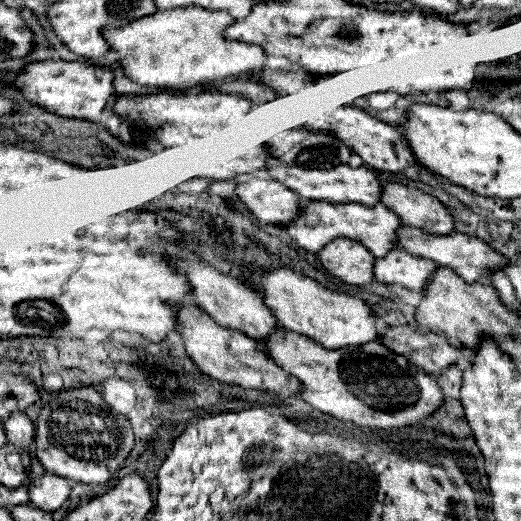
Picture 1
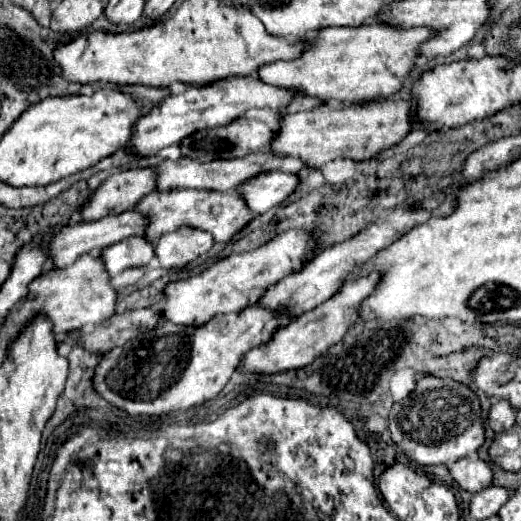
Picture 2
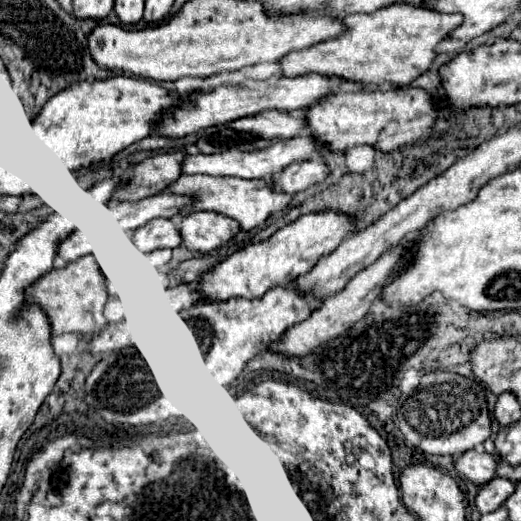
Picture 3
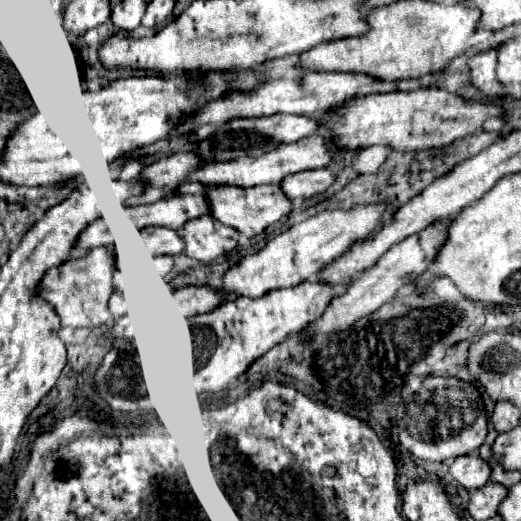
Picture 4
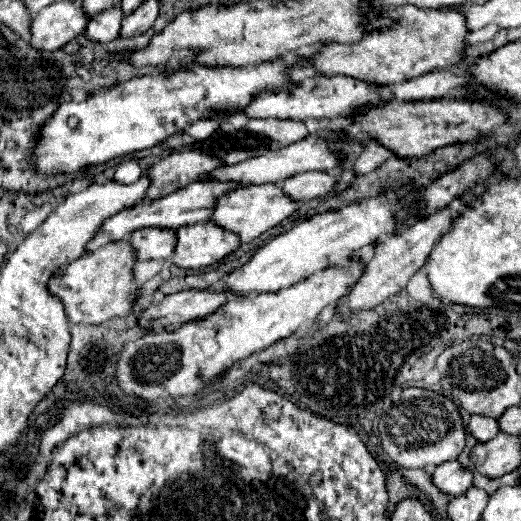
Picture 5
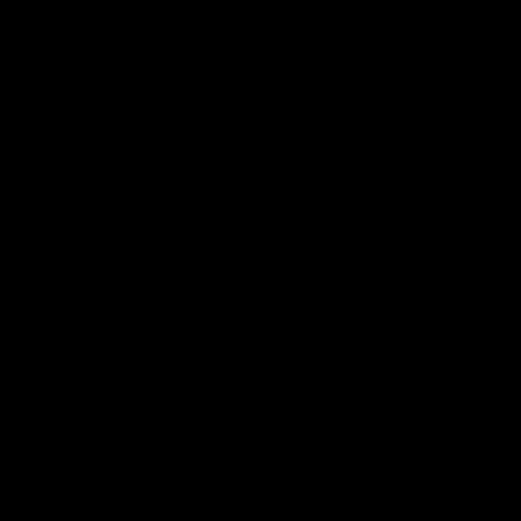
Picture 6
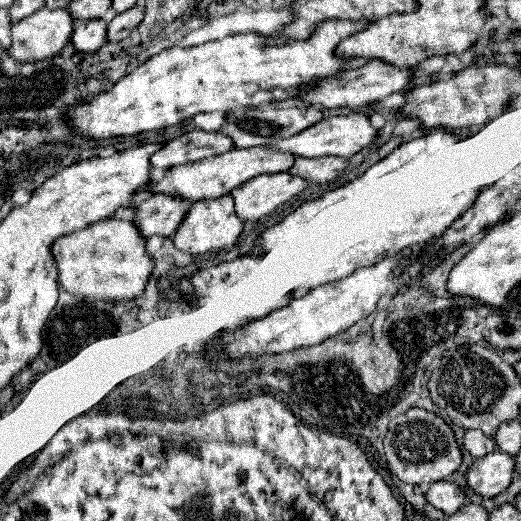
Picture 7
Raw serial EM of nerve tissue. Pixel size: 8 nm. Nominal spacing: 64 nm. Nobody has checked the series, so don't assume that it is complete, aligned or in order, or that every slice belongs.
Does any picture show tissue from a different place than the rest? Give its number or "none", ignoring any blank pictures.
none

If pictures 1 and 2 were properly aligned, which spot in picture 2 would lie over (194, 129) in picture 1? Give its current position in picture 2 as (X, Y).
(320, 145)

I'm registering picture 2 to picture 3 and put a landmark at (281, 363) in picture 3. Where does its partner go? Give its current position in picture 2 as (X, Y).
(270, 372)

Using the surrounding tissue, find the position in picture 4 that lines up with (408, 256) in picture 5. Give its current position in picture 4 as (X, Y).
(426, 249)

